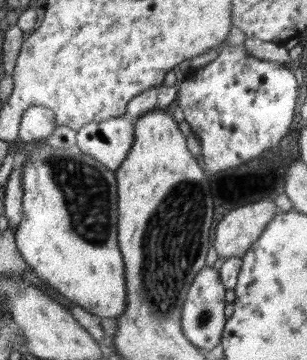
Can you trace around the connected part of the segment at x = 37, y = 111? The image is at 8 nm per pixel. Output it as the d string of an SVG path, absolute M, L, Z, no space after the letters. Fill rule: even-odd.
M39 105L29 106L21 117L18 138L26 145L35 141L45 141L56 127L55 114L50 108Z

